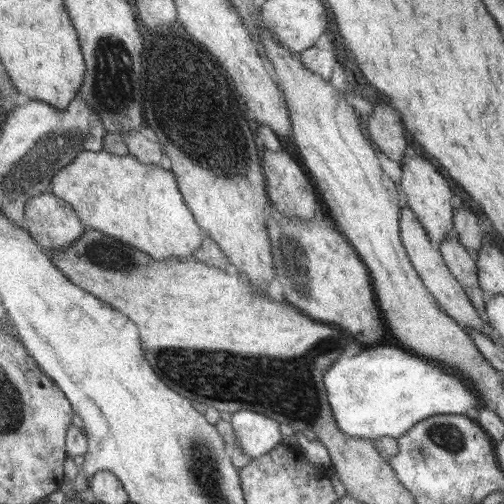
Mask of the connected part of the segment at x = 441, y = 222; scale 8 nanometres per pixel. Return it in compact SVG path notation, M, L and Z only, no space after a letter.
M405 156L401 162L401 190L407 196L407 206L415 212L417 220L423 224L429 240L433 242L433 246L439 246L439 242L445 242L451 230L451 196L453 192L449 190L445 178L421 156L409 158Z

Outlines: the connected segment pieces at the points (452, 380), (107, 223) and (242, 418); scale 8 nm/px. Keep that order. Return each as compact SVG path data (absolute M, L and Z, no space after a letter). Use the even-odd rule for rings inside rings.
M379 344L355 356L339 356L323 374L323 384L337 428L349 438L373 442L381 436L397 440L431 416L475 414L483 406L473 388L449 368L435 360Z
M105 150L81 152L73 164L53 178L51 192L73 204L87 228L125 240L155 260L167 260L171 256L179 260L189 258L199 254L207 242L205 230L185 202L177 174L155 164L143 164L131 154L115 156Z
M233 412L229 424L235 430L235 442L247 458L259 458L279 446L279 422L257 412Z

